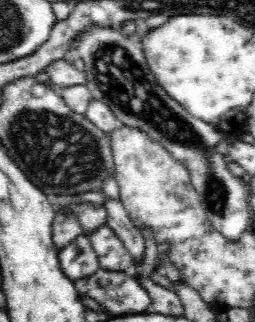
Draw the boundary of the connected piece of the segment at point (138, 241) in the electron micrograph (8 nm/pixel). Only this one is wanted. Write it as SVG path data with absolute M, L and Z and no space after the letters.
M105 198L103 210L107 212L107 226L111 230L115 230L115 234L119 236L123 246L129 250L129 254L135 260L141 260L141 256L145 252L145 238L143 238L141 230L137 230L135 224L131 224L131 218L123 210L121 202L115 198Z

